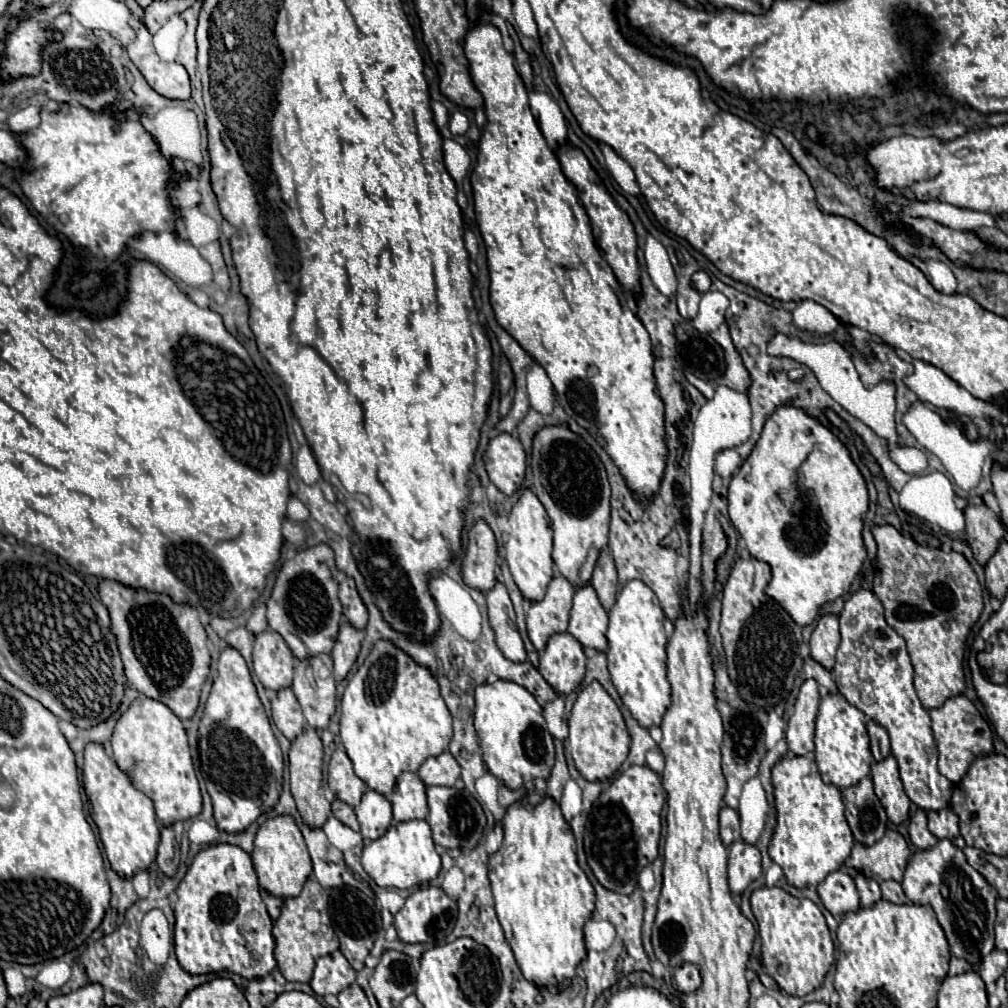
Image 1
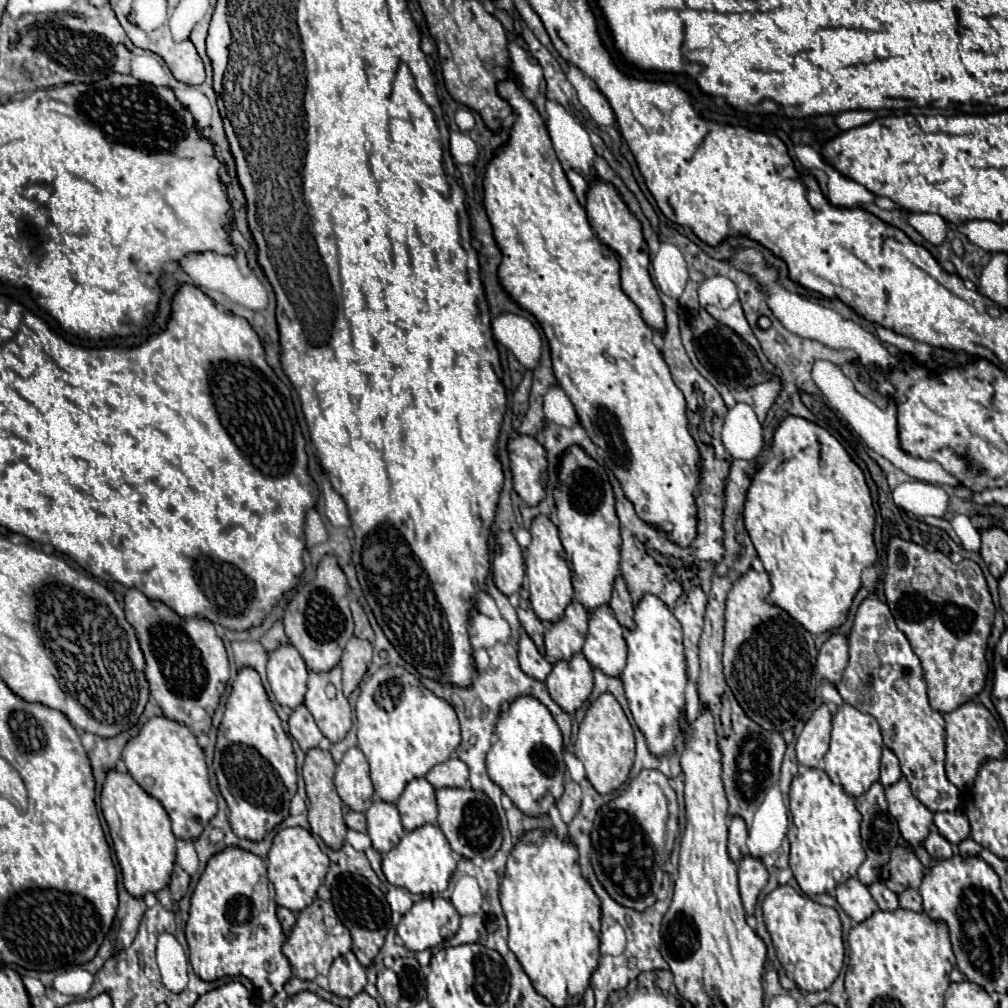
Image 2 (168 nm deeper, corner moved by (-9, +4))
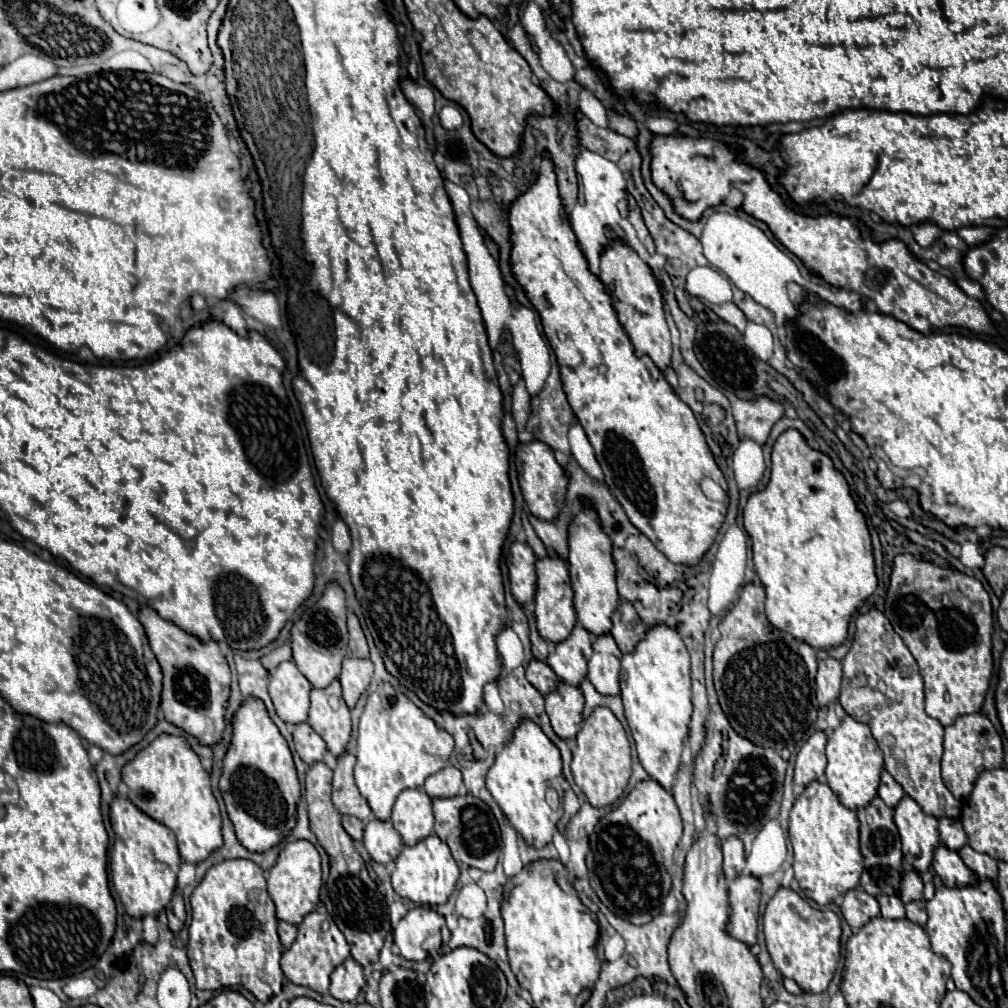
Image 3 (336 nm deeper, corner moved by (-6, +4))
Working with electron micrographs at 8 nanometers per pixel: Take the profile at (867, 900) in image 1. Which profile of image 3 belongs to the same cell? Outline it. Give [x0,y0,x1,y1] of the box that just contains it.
[877,896,905,918]

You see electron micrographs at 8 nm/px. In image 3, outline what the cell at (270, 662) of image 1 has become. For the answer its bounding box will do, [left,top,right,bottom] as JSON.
[269,662,309,724]

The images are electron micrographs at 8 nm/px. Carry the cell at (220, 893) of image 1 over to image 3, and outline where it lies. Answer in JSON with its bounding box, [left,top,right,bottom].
[187,860,285,1002]

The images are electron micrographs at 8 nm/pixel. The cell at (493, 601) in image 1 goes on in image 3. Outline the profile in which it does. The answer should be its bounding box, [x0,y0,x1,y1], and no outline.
[525,660,557,694]

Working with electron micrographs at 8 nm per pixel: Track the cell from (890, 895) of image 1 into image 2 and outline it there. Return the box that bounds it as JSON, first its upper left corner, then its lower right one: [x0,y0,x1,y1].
[898,890,922,912]

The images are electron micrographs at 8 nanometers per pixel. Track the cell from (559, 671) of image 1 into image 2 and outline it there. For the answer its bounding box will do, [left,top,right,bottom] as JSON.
[546,654,592,714]

